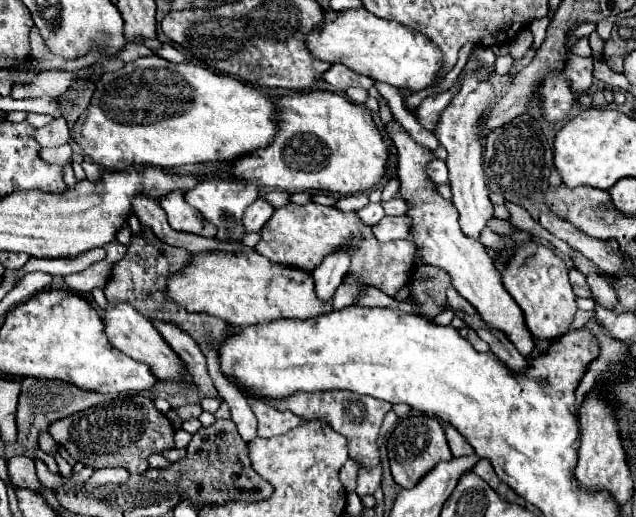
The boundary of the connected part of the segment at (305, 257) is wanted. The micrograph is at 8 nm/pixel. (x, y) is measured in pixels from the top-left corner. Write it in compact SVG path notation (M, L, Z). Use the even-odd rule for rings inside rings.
M289 202L283 208L273 212L273 218L265 222L261 228L261 240L257 242L255 250L267 256L271 262L283 262L307 272L313 272L327 254L335 252L343 242L351 244L351 270L357 274L365 284L379 288L387 296L395 296L399 288L409 280L413 268L413 254L415 246L409 240L393 240L393 242L377 242L371 232L371 226L365 226L355 212L339 212L333 206L321 204L293 204Z

